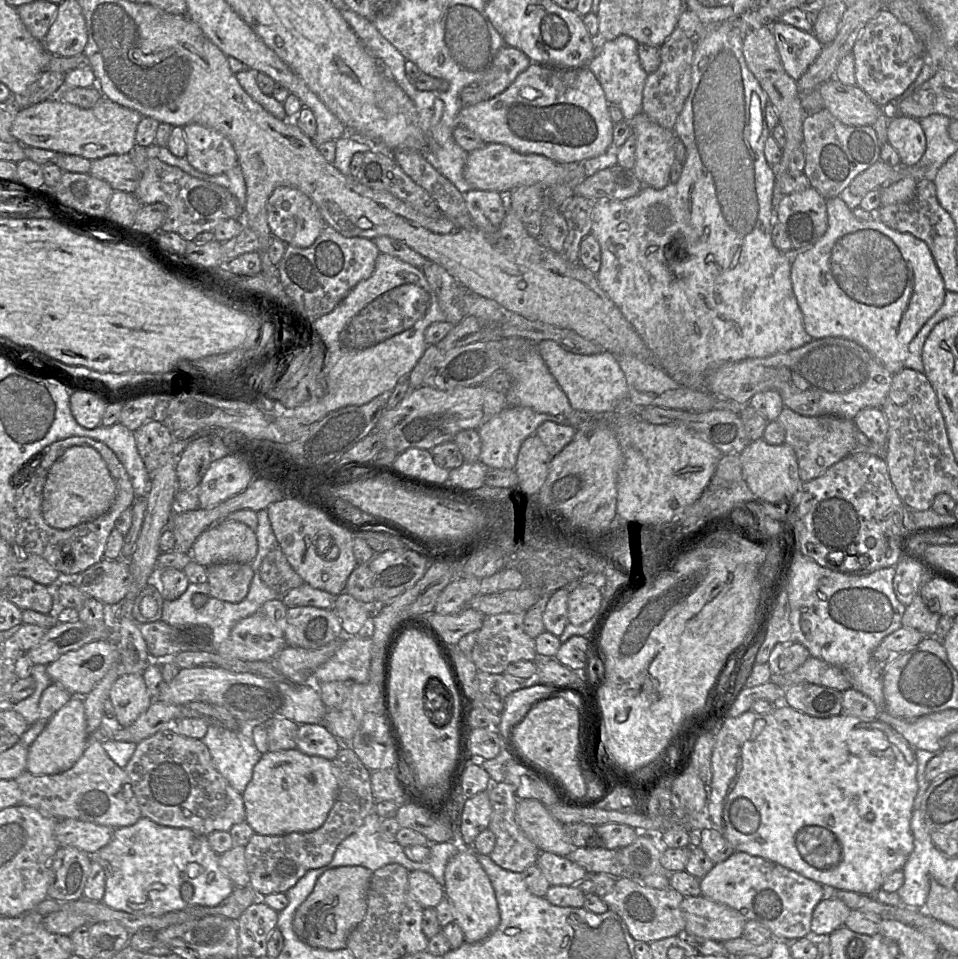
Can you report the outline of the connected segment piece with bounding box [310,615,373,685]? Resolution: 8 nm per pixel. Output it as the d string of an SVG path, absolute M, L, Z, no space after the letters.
M372 617L365 623L365 633L345 638L340 648L325 663L320 665L310 677L310 682L318 685L332 681L352 680L366 683L372 657Z

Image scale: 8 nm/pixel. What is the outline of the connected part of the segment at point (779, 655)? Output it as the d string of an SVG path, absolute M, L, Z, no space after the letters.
M787 641L777 644L768 660L768 665L774 676L782 676L792 672L810 657L809 650L797 641Z

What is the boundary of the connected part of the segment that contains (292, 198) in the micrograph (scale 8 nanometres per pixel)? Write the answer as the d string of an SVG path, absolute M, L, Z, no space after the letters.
M278 186L269 196L267 222L273 236L298 248L310 247L325 225L314 202L300 190L290 186Z

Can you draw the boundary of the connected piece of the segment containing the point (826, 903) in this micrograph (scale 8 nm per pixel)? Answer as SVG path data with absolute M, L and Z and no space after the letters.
M831 897L820 900L812 913L811 933L829 935L843 926L851 909L840 899Z

